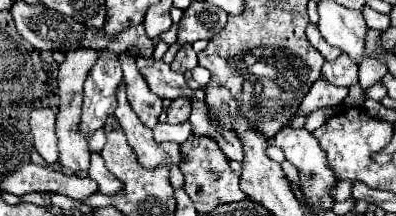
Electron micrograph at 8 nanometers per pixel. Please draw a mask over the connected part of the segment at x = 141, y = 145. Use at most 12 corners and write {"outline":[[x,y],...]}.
{"outline":[[125,85],[117,89],[115,117],[145,169],[181,165],[177,143],[159,145],[133,113]]}

